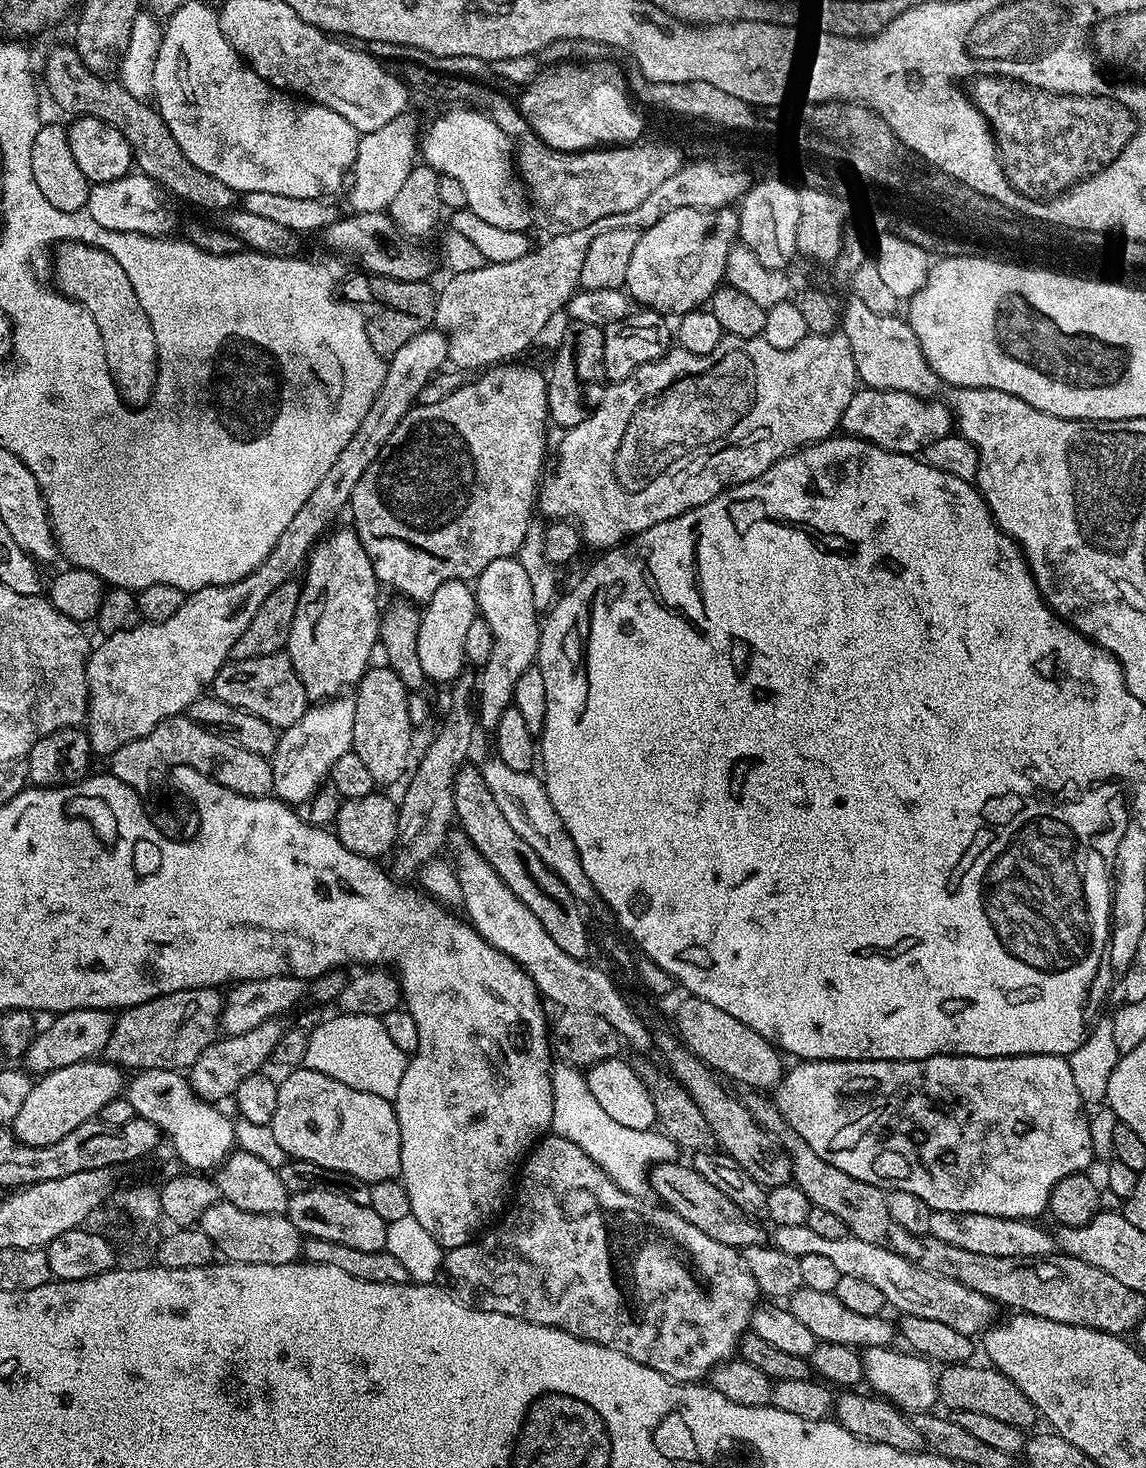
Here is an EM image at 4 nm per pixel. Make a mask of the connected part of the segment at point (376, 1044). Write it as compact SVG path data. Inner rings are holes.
M335 1015L308 1032L303 1067L326 1074L354 1090L395 1101L409 1057L398 1050L390 1034L386 1034L386 1026L382 1026L380 1017Z

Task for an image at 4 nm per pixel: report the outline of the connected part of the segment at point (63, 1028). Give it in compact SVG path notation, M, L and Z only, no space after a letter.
M79 1008L53 1015L51 1020L52 1025L36 1035L22 1058L23 1067L37 1077L62 1070L62 1066L74 1066L83 1060L97 1059L110 1040L116 1016L107 1008Z

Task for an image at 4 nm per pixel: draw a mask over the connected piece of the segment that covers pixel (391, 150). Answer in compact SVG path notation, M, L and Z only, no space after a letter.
M401 118L382 126L382 130L365 132L358 142L358 154L352 164L348 188L348 204L353 213L382 212L398 195L398 190L406 183L406 174L418 160L418 132L408 121Z

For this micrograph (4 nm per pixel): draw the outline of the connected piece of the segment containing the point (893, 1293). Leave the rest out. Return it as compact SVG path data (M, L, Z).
M808 1224L782 1226L776 1228L773 1233L770 1240L778 1250L798 1257L806 1254L822 1254L840 1271L841 1276L862 1278L872 1283L877 1290L882 1290L885 1301L891 1307L893 1304L898 1310L897 1313L930 1318L934 1322L946 1322L946 1326L954 1326L954 1330L971 1337L987 1329L997 1319L996 1301L978 1294L978 1290L970 1290L970 1286L962 1286L962 1282L954 1278L942 1278L938 1274L930 1274L914 1266L906 1258L882 1246L874 1246L874 1242L862 1242L862 1238L850 1235L846 1238L821 1238L814 1230L810 1230Z

